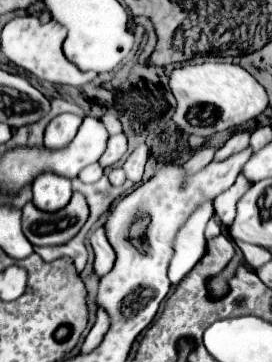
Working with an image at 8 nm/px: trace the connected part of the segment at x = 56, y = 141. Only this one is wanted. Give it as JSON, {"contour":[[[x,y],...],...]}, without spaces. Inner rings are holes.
{"contour":[[[62,113],[62,115],[54,117],[46,127],[44,145],[48,149],[62,149],[76,137],[80,123],[82,123],[82,117],[74,115],[74,113]]]}

